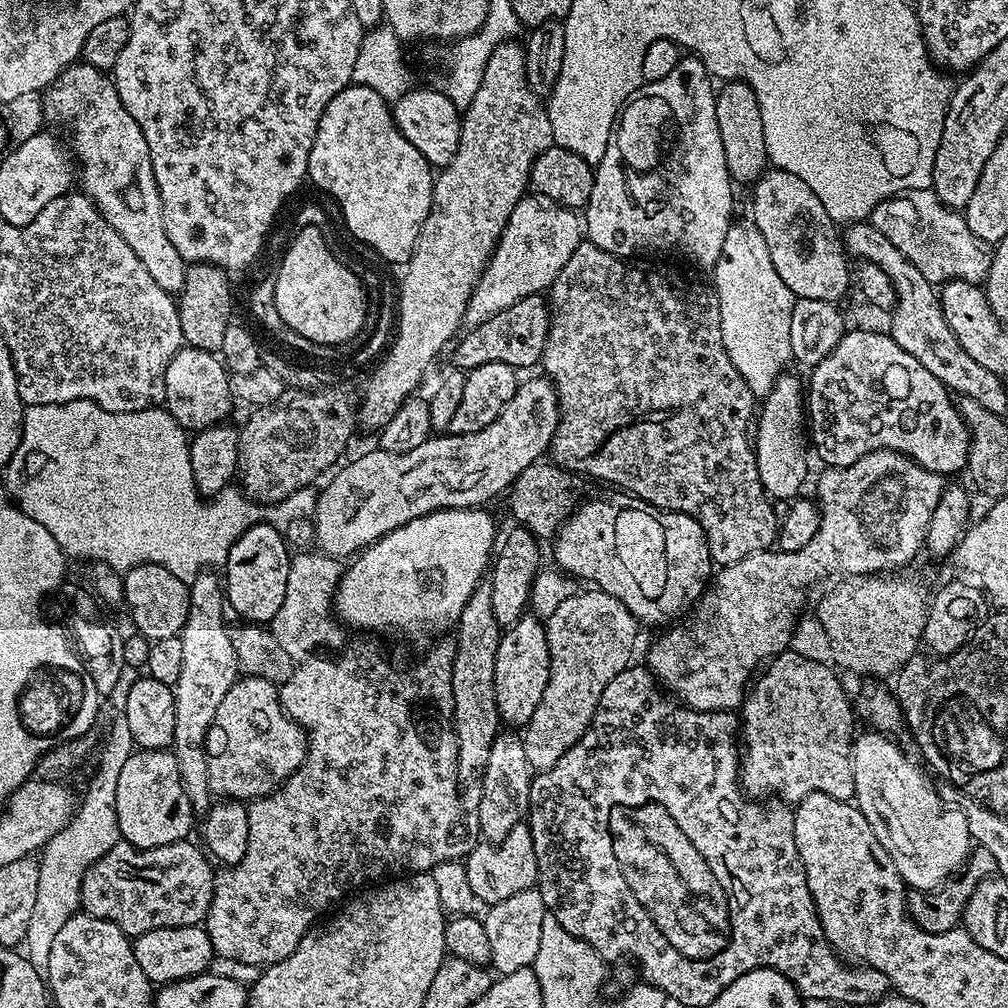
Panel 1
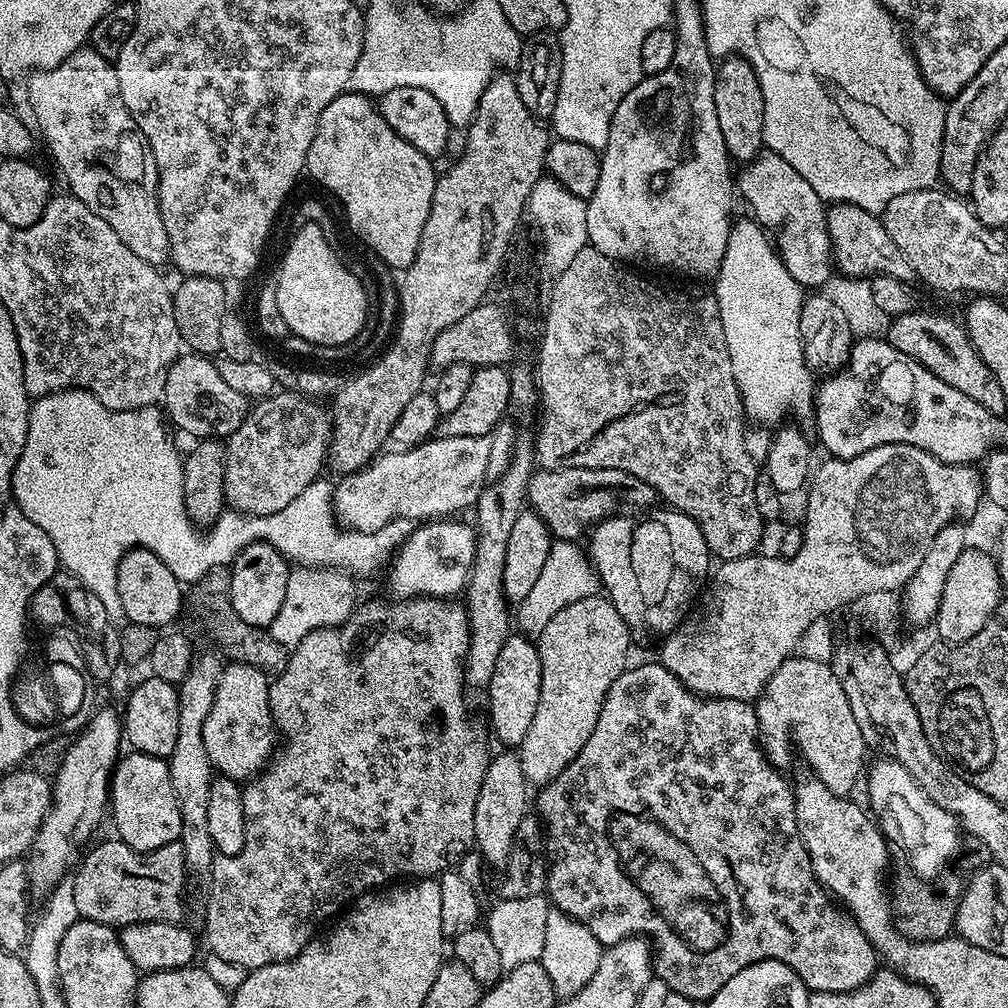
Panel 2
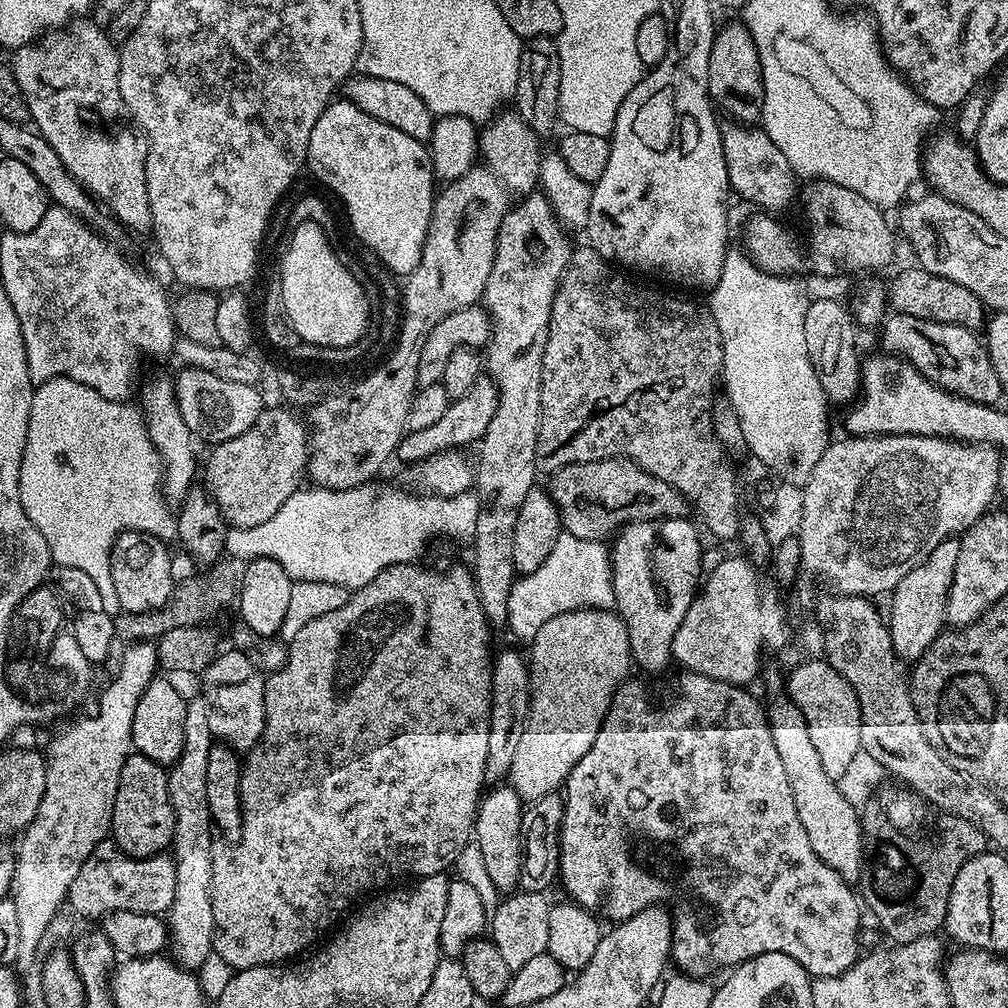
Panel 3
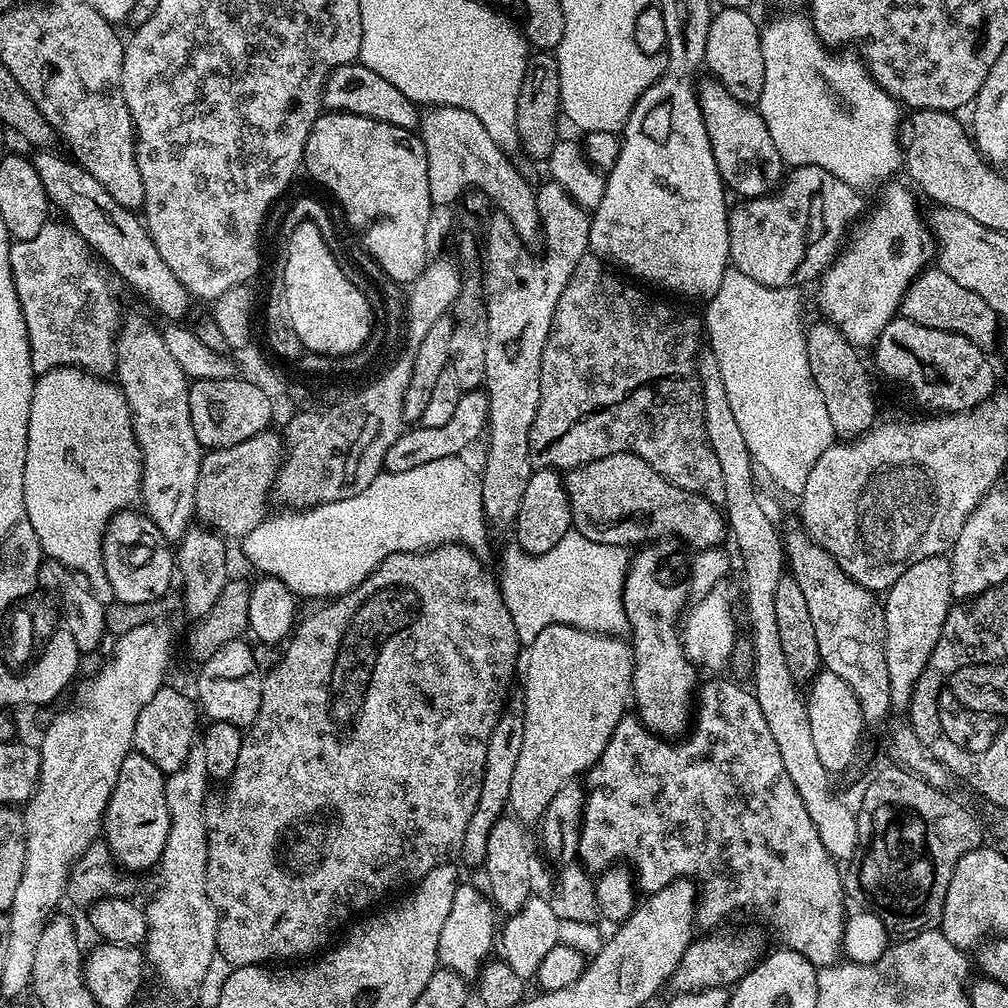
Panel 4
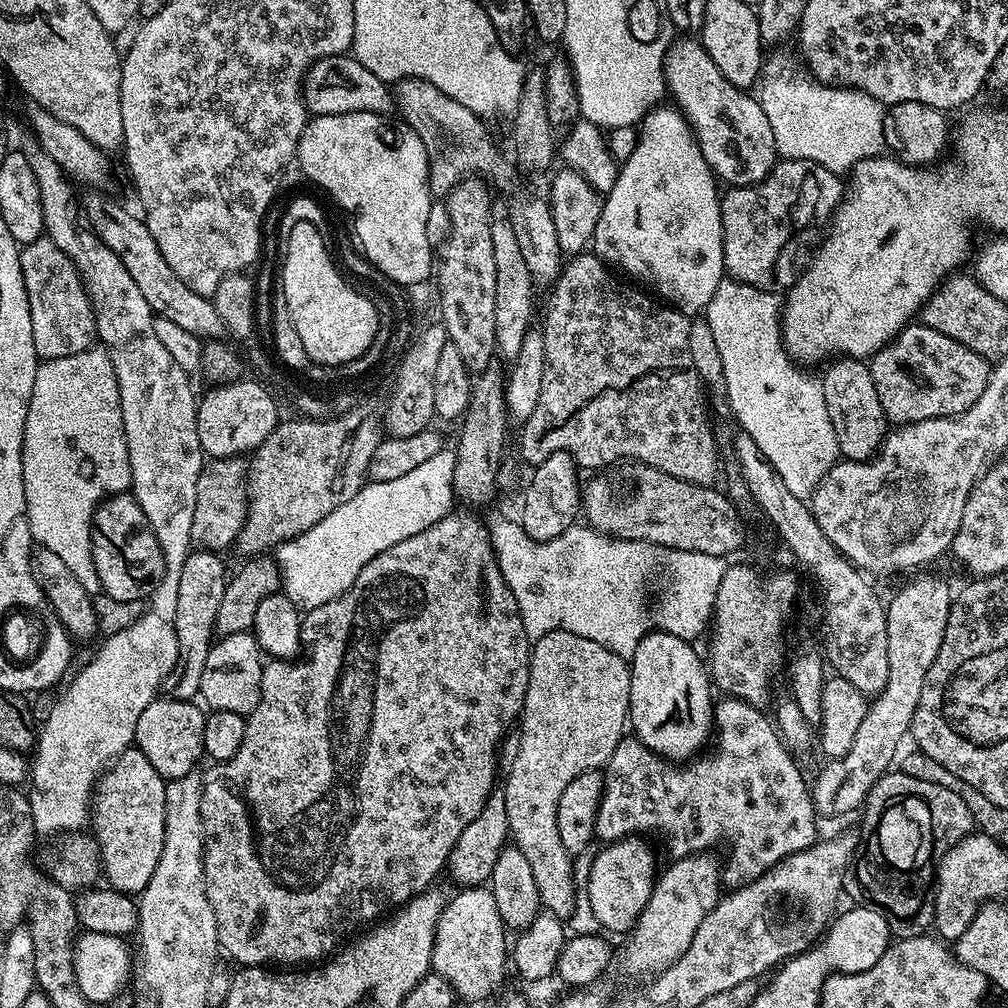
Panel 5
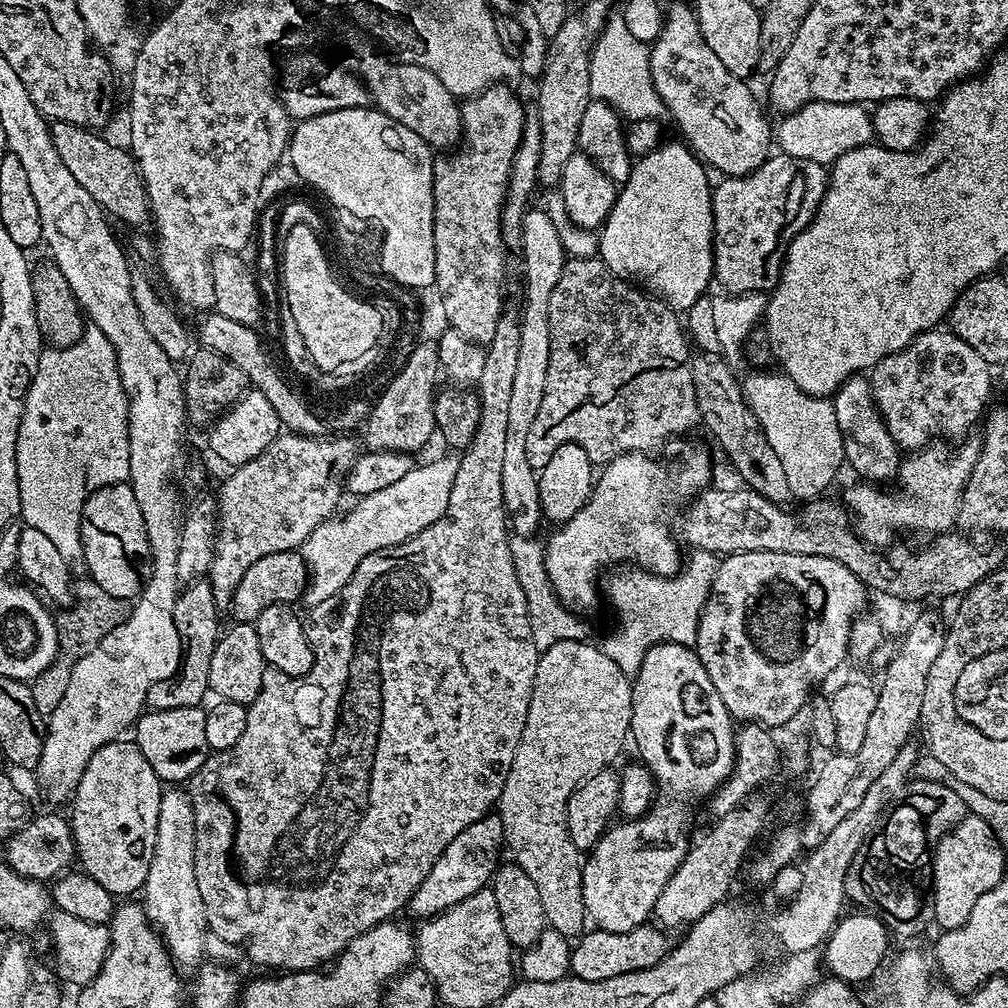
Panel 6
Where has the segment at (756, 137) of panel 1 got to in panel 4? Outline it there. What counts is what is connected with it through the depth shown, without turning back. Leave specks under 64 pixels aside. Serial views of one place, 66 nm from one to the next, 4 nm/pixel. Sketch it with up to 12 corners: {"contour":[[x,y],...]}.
{"contour":[[721,7],[704,64],[743,104],[761,103],[766,66],[751,11]]}

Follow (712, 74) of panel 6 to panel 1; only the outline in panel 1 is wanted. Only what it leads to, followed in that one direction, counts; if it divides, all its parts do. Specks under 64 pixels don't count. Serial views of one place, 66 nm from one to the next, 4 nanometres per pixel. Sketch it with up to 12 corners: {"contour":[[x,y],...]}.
{"contour":[[769,167],[752,213],[796,298],[840,302],[849,257],[802,178]]}

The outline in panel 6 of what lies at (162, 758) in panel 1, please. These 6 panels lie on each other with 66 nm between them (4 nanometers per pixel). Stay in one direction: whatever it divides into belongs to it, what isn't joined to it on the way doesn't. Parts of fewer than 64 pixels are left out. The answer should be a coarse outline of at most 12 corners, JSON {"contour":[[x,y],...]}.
{"contour":[[124,738],[97,750],[70,804],[79,867],[139,893],[162,781]]}

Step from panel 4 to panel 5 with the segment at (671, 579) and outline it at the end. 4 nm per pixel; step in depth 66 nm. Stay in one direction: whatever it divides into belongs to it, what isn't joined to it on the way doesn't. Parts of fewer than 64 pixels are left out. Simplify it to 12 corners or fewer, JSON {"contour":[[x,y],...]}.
{"contour":[[651,631],[630,659],[635,739],[684,762],[714,732],[689,641]]}

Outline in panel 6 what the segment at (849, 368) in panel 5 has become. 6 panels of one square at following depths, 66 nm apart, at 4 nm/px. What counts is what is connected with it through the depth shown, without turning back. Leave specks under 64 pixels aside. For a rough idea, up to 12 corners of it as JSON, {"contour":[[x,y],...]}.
{"contour":[[857,374],[831,399],[848,466],[869,483],[901,455]]}

